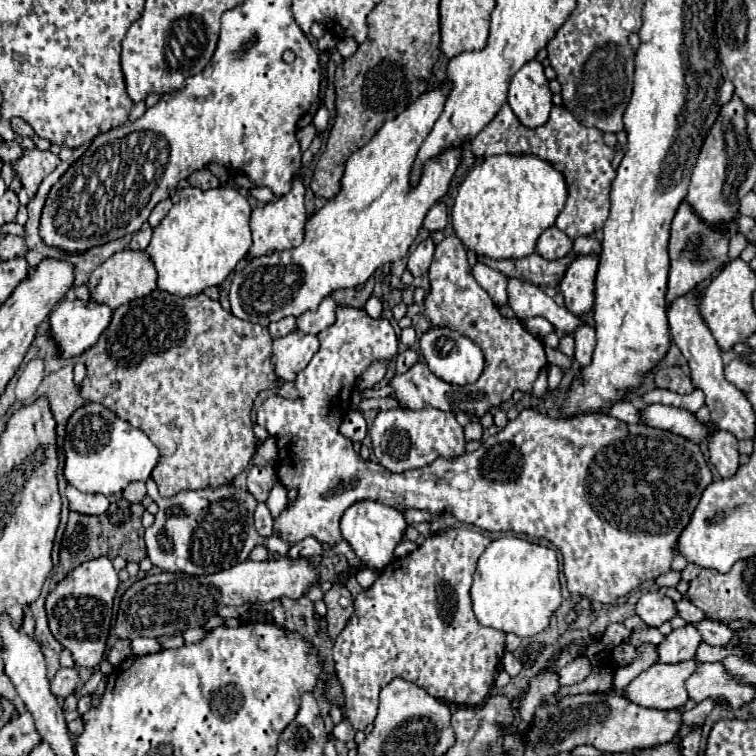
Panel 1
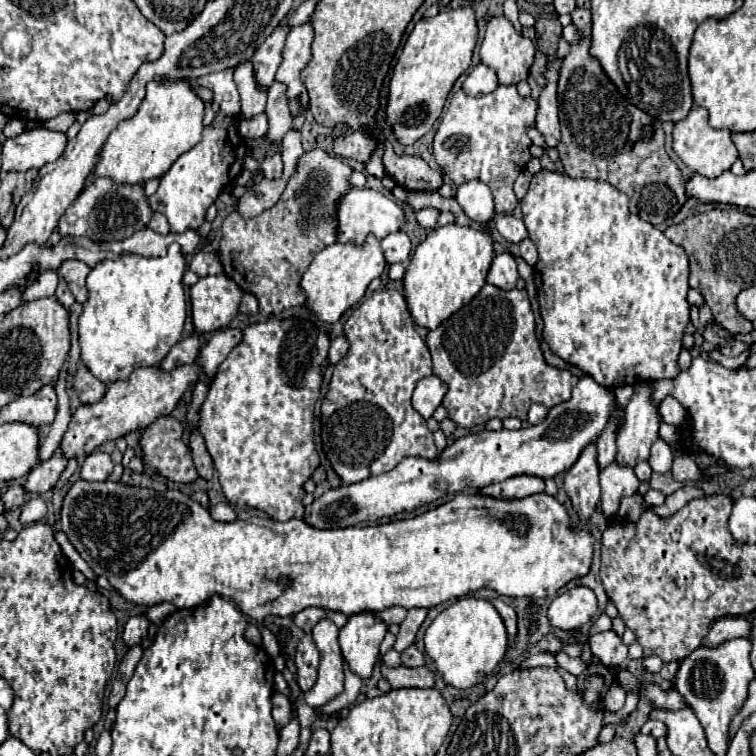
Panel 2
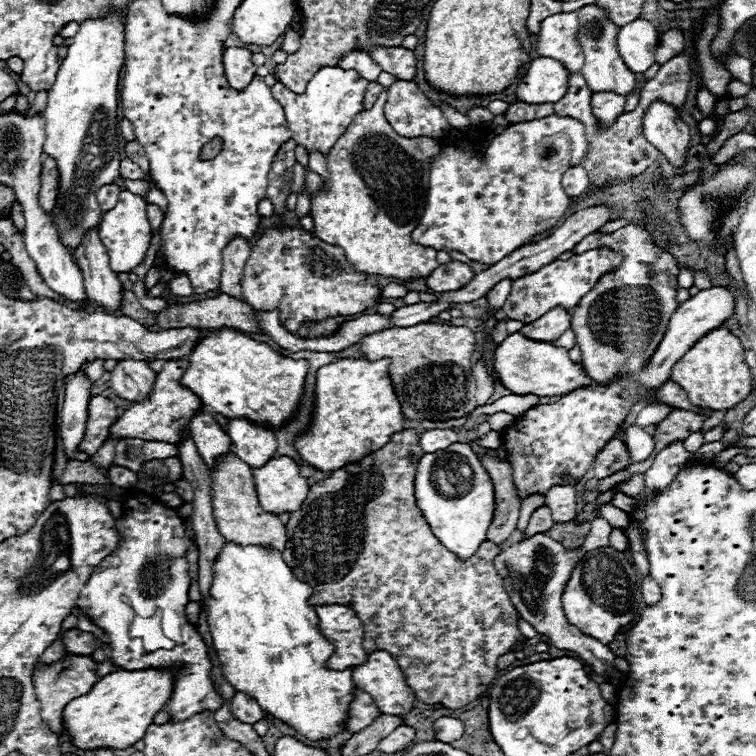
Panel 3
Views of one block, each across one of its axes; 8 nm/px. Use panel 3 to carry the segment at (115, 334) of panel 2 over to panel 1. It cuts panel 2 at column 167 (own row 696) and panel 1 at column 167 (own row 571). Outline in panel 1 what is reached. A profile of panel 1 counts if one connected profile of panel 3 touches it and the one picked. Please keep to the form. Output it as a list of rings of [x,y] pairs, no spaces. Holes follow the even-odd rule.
[[[186,186],[182,190],[180,202],[174,204],[172,210],[154,228],[152,240],[146,248],[158,272],[158,288],[164,292],[172,292],[176,296],[198,296],[208,286],[220,286],[226,280],[226,276],[236,268],[236,264],[242,258],[246,258],[252,246],[250,214],[252,206],[238,188],[218,186],[212,190],[202,190],[196,186]]]

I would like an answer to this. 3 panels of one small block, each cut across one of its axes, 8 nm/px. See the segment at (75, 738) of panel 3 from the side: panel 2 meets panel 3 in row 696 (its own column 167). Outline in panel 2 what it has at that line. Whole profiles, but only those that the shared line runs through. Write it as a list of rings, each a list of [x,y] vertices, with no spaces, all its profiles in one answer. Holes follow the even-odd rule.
[[[150,80],[146,84],[146,96],[138,106],[136,114],[122,120],[108,136],[94,174],[110,176],[112,180],[124,184],[148,182],[150,178],[162,176],[180,154],[184,154],[202,140],[202,118],[204,100],[196,94],[196,86],[190,80]]]

